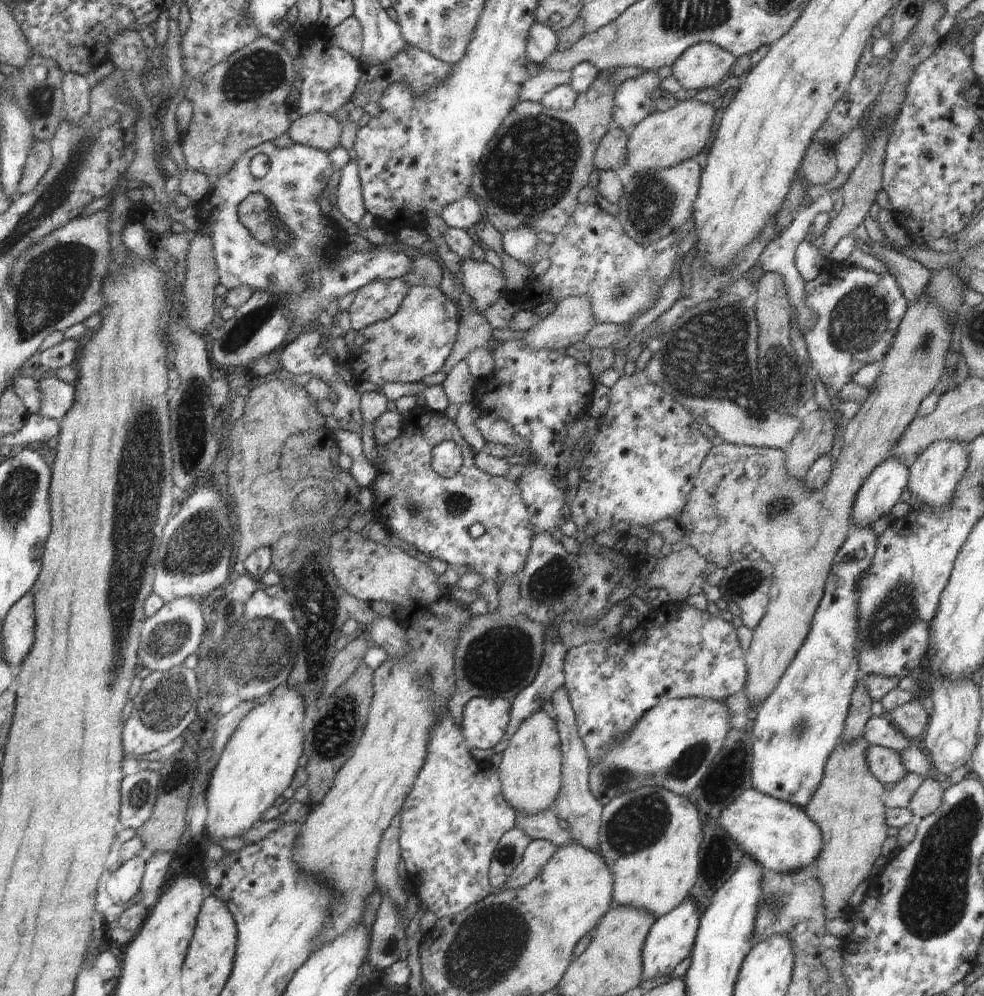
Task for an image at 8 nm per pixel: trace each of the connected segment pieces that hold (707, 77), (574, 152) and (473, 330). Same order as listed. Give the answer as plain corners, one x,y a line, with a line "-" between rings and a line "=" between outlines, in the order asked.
712,43
687,48
672,64
672,76
683,89
712,88
731,74
735,56
=
605,68
600,72
586,92
577,94
575,105
570,110
561,111
548,108
541,102
520,100
514,105
502,128
490,140
470,179
472,196
480,201
486,220
492,222
496,230
504,234
518,227
530,227
536,232
557,235
568,224
579,204
577,194
589,184
589,176
595,169
596,147
612,126
614,97
619,87
609,77
614,71
614,68
=
462,291
457,302
459,331
450,356
446,357
442,368
438,370
441,373
448,374
458,362
466,359
475,348
488,349
491,341
494,340
492,336
493,328
488,324
483,314
472,310
471,302
472,300
467,292

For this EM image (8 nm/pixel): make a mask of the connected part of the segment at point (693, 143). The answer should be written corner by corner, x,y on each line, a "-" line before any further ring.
691,99
677,101
672,108
665,111
654,111
643,118
628,134
627,162
624,165
631,173
645,173
702,157
702,150
706,148
712,134
714,114
716,109
712,104

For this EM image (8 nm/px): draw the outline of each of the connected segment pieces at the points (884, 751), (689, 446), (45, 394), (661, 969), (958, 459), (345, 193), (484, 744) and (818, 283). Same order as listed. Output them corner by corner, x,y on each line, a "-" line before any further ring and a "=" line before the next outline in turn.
870,745
865,750
865,757
871,775
875,776
882,784
900,782
908,773
902,766
900,755
895,750
=
636,369
630,375
622,374
618,382
609,389
609,405
603,414
605,421
593,440
594,445
585,455
584,462
582,462
583,489
570,504
571,515
569,519
576,524
577,528
582,528
584,534
592,538
611,526
616,526
616,530
624,535
628,535
627,527
624,526
625,524
638,524
638,526
648,528
648,526
656,524
658,520
674,518
688,504
688,499
690,498
689,492
693,487
694,479
699,473
702,461
709,455
713,447
709,439
700,431
698,423
696,423
696,414
689,411
683,404
680,404
673,396
670,396
669,392
658,386
642,369
=
56,376
40,379
37,383
41,392
39,412
48,418
61,421
74,404
74,386
=
693,898
682,901
668,914
656,918
642,947
641,980
670,975
677,964
690,956
699,927
698,912
=
937,440
922,451
914,464
909,466
910,474
907,484
909,490
922,503
930,505
933,511
949,507
954,489
966,470
968,457
968,444
955,440
=
354,159
348,161
346,166
340,169
340,181
336,192
337,210
344,218
358,224
367,211
363,203
359,168
=
474,697
463,711
462,732
470,748
480,748
484,753
492,753
494,746
505,738
510,722
511,703
506,699
=
827,259
820,269
820,274
814,280
806,282
805,301
817,314
816,324
803,336
809,352
809,368
817,372
826,387
830,386
837,392
845,383
852,381
853,376
864,365
882,362
894,342
898,325
910,303
890,273
876,274

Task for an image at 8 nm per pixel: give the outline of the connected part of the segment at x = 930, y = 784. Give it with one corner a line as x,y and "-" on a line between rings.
924,778
908,806
917,821
934,814
940,808
944,789
945,786
941,780

